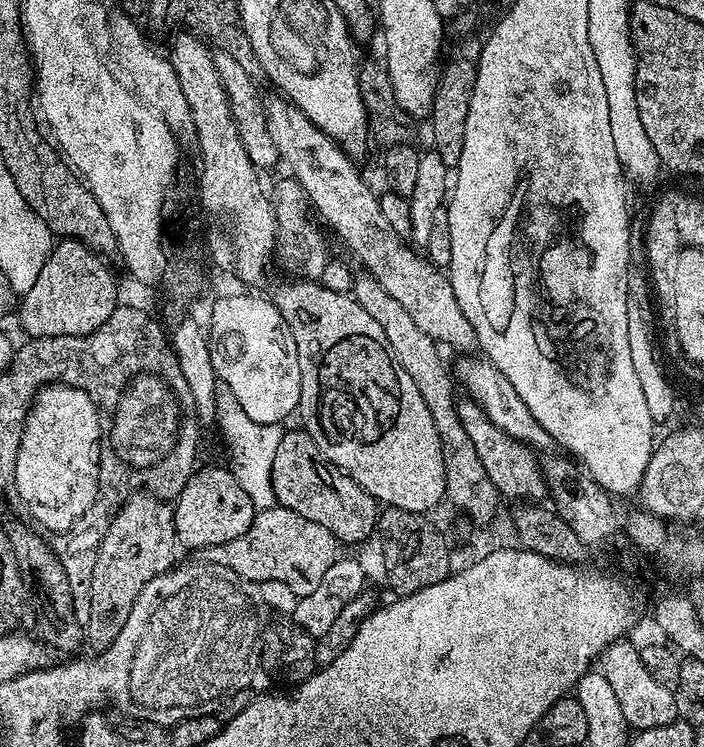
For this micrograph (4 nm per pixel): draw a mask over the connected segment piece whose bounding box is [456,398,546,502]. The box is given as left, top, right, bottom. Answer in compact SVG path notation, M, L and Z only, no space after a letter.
M464 398L456 404L456 413L466 430L470 434L470 442L474 442L474 450L478 450L478 458L496 489L500 491L501 497L512 500L520 499L520 502L540 502L545 499L546 489L544 486L544 475L540 469L540 461L537 453L520 440L510 438L482 410L482 406L476 404L471 398Z

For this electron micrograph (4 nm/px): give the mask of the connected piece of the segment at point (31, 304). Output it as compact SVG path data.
M61 239L52 249L42 266L42 274L38 274L34 286L23 293L18 304L20 324L28 331L29 337L37 336L85 336L98 330L114 314L118 307L116 300L116 276L108 269L108 264L103 255L97 254L80 240Z

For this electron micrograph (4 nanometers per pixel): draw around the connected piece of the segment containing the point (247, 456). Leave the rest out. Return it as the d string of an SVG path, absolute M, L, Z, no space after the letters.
M220 390L216 393L216 418L215 427L220 427L220 436L228 447L227 467L234 474L238 486L246 490L250 502L257 508L271 508L274 504L272 494L272 463L274 452L278 450L278 444L282 435L281 429L274 424L259 424L254 422L242 410L238 404L238 398L227 390Z

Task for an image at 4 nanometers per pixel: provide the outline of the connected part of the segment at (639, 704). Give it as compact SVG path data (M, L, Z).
M621 638L615 640L610 646L606 646L606 650L600 655L598 661L598 671L614 689L614 695L618 697L618 703L622 706L622 715L626 718L629 729L639 730L666 726L677 719L677 697L674 695L673 689L658 686L658 682L654 682L654 678L650 678L646 666L642 666L639 647L635 643L632 645L630 641L631 639Z

